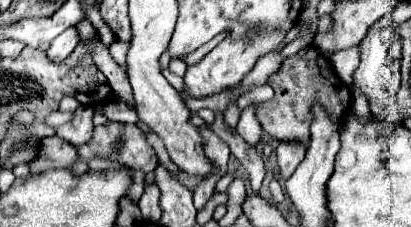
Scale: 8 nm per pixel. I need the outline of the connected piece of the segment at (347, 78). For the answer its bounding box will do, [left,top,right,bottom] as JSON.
[330,46,360,85]

